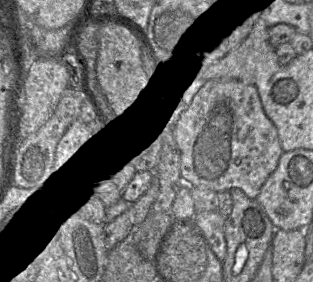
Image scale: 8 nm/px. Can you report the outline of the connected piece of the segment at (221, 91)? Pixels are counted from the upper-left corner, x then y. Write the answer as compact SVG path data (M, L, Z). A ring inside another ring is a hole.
M238 80L205 81L172 127L172 137L180 152L182 182L189 187L208 188L215 193L239 188L251 199L256 199L283 153L277 129L264 112L257 88Z

